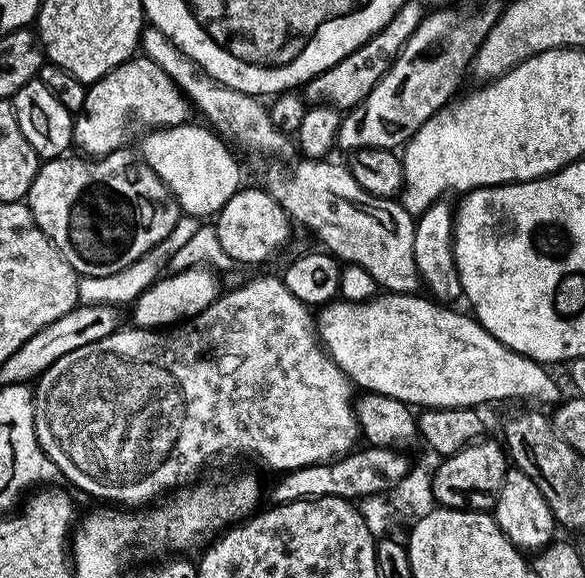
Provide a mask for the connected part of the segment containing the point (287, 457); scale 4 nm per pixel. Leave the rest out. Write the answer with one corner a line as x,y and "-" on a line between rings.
272,275
252,279
245,287
227,291
190,321
167,329
129,326
129,331
121,329
110,337
102,337
102,341
94,341
94,345
82,345
82,349
74,349
66,353
66,357
58,357
54,365
47,367
38,376
34,383
36,436
40,448
50,457
50,461
54,461
57,472
63,478
65,475
78,490
100,499
96,501
107,501
112,505
148,505
173,489
191,484
192,475
198,474
219,451
224,455
249,455
275,473
287,473
315,463
331,463
349,454
361,442
362,432
356,419
354,394
352,395
353,384
321,347
313,312
307,305
298,301
298,297
290,293
290,289
286,289
283,278
276,276
275,279

